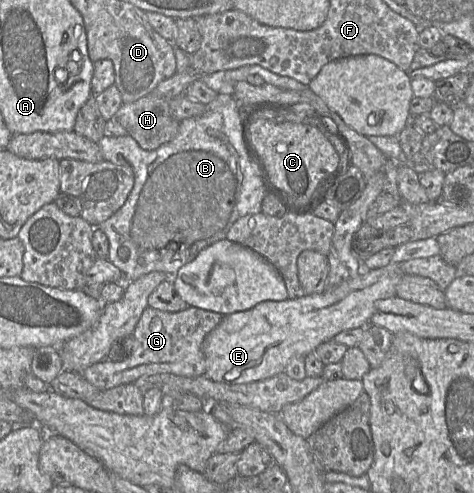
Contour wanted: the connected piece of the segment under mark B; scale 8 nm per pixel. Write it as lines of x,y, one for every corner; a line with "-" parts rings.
247,65
238,69
218,71
212,74
204,75
200,78
209,88
218,93
217,97
211,103
204,104
207,106
207,111
202,116
188,118
180,122
177,135
171,141
161,145
159,148
152,151
146,151
142,149
138,145
138,143
129,135
124,135
120,137
104,136
97,143
100,147
103,160
111,162
113,164
128,164
129,166
131,166
134,172
134,185
124,205
114,215
102,222
97,227
100,228
108,238
109,253
107,260
122,272
123,284
132,282
139,277
153,271
164,272
167,275
176,275
178,270
182,266
193,261
204,248
218,241
226,239
228,230
240,217
243,217
248,214
257,214
261,212
261,203
265,196
265,193
263,191
263,187
256,167
249,162
245,154
240,122
240,116
243,111
240,110
240,103
235,99
234,96
232,96
234,95
235,84
239,81
246,81
247,77
252,74
259,75
265,81
265,83
274,85
281,89
301,91
307,88
306,85
292,78
277,75
259,65

